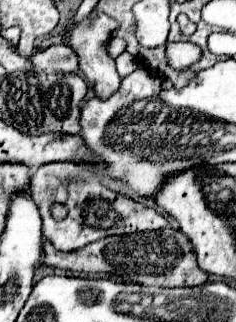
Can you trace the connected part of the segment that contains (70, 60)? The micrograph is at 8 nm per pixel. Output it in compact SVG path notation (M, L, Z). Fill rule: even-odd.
M52 45L42 53L36 53L32 57L36 71L46 73L80 73L78 67L78 55L68 45Z

